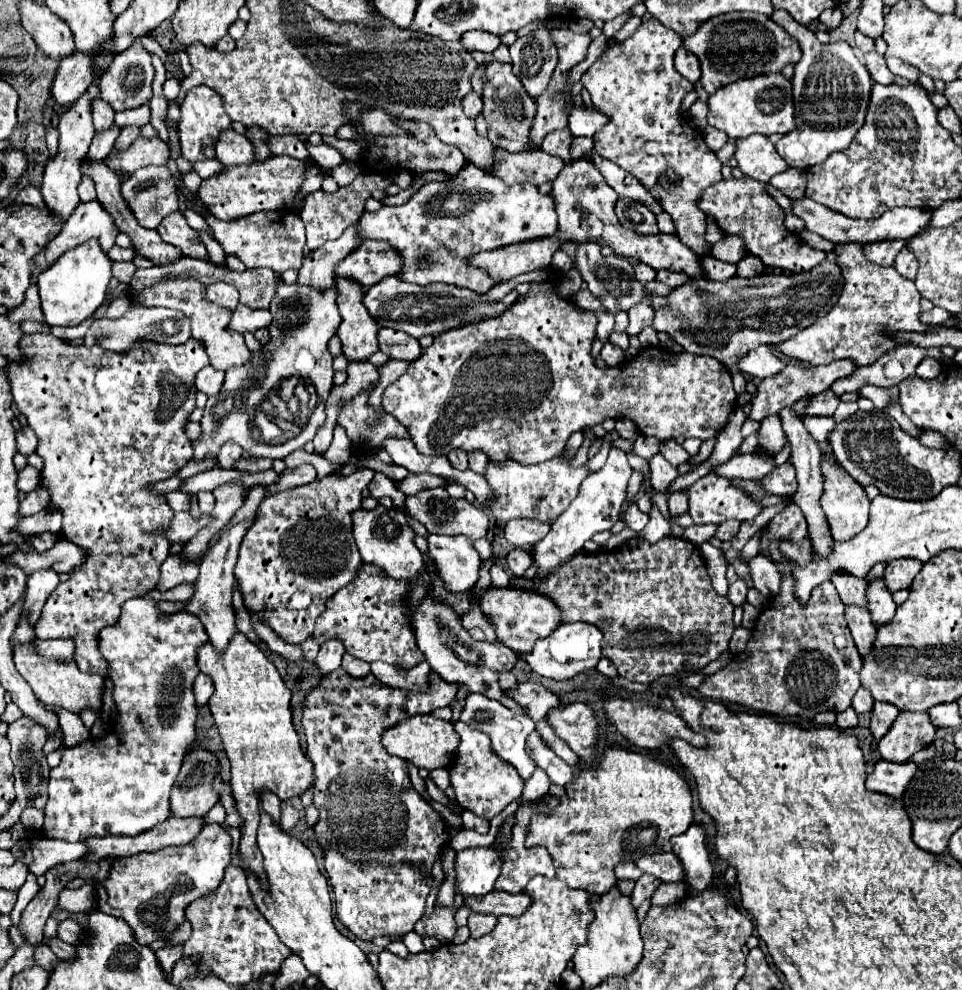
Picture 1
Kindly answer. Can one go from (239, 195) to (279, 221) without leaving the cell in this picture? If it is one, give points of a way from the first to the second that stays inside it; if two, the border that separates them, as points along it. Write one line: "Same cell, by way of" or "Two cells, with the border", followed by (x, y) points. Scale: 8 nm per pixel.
Two cells, with the border (228, 221), (248, 216), (248, 214), (254, 214), (254, 212), (261, 212), (262, 210), (285, 211), (285, 209), (292, 209)

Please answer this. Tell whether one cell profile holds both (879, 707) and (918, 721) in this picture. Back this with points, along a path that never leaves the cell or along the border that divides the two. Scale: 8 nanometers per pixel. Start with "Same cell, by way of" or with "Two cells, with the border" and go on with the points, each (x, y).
Two cells, with the border (878, 741), (888, 732), (893, 721), (896, 720), (901, 711)

